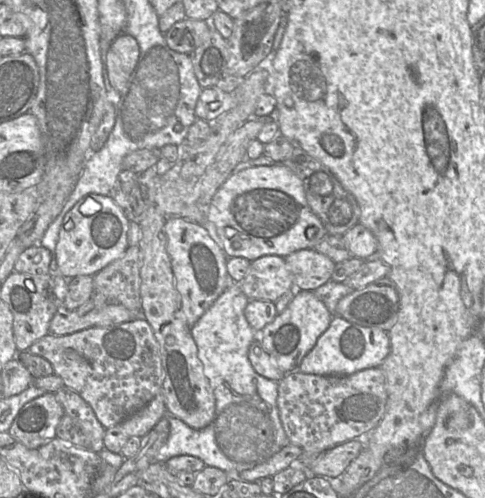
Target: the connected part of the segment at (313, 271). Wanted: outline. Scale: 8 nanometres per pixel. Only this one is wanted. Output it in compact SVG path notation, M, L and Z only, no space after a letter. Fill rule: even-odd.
M301 249L284 257L296 290L313 291L331 281L335 262L312 249Z

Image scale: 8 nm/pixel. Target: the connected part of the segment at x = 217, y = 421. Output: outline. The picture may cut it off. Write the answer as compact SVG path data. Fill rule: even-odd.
M230 282L222 294L191 327L191 334L198 349L198 357L204 374L213 390L216 408L213 421L203 429L193 429L179 418L167 413L170 434L166 443L159 449L155 461L165 463L170 458L191 455L201 459L206 466L219 468L231 476L267 462L289 443L282 426L277 407L278 382L259 375L248 358L250 344L258 337L245 318L244 310L249 299L237 282Z

